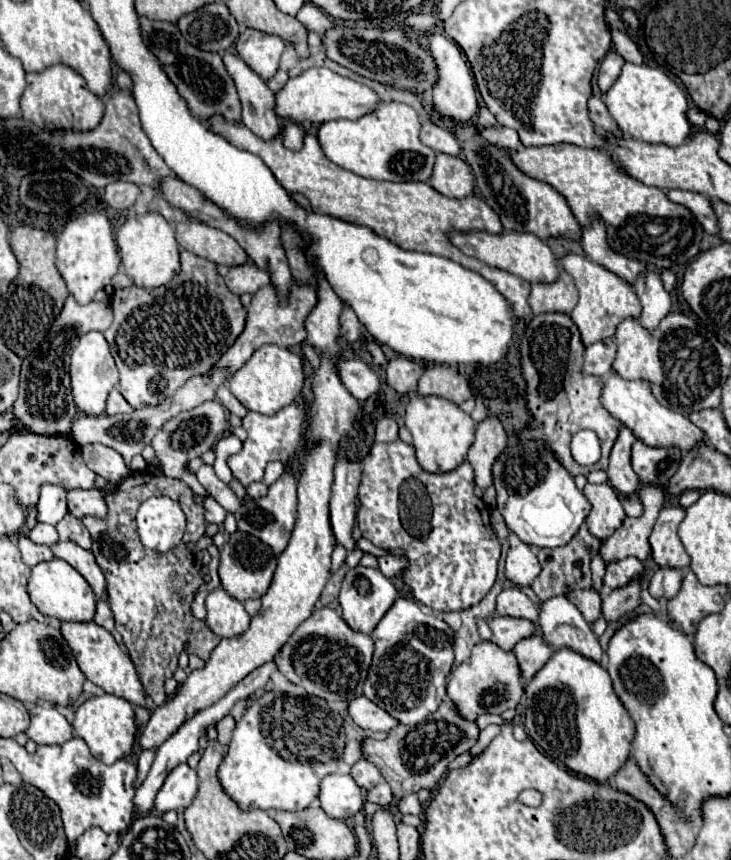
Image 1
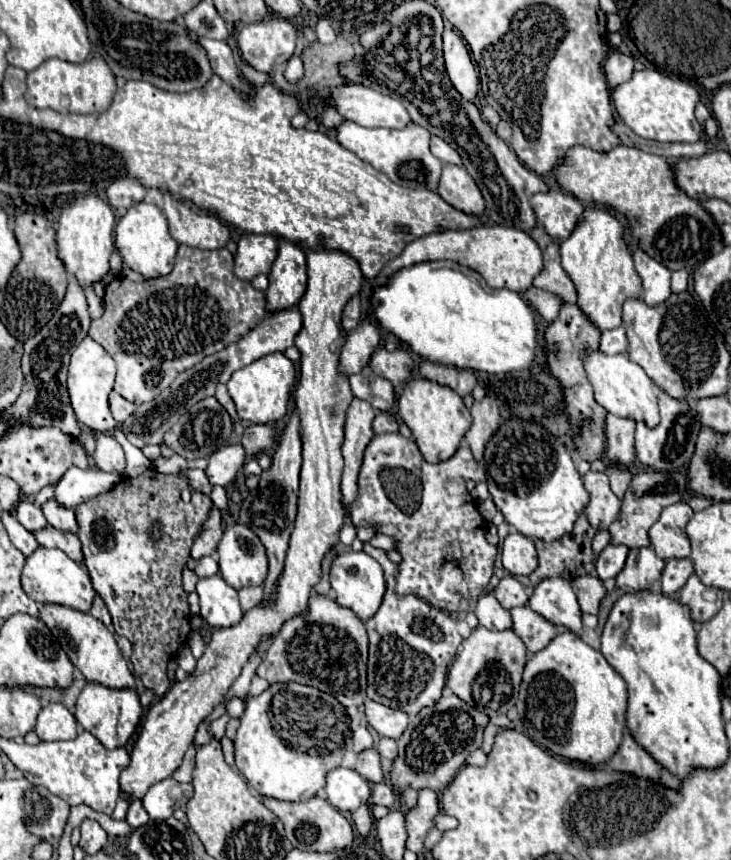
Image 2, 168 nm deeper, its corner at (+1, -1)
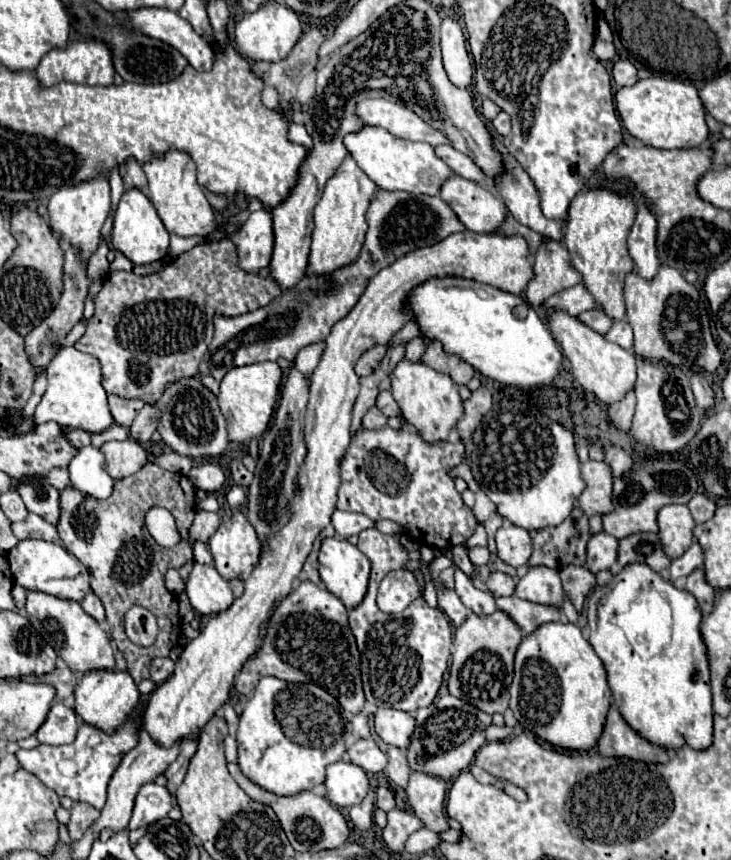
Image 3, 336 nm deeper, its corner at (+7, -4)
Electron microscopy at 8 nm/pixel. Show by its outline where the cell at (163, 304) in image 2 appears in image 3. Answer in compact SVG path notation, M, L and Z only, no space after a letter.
M233 240L203 242L189 252L177 256L169 262L163 272L151 276L137 276L133 272L107 272L103 276L103 286L93 298L95 314L87 322L85 334L75 342L79 352L87 352L99 360L103 372L103 388L107 394L117 394L121 398L141 398L145 402L161 396L167 384L183 376L195 376L201 356L213 338L213 316L241 316L257 308L267 306L273 298L281 294L281 286L275 278L261 278L239 268L237 248Z

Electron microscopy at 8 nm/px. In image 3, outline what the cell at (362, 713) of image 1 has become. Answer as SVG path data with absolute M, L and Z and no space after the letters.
M379 708L375 714L375 732L389 746L409 748L411 734L415 732L415 718L403 710Z

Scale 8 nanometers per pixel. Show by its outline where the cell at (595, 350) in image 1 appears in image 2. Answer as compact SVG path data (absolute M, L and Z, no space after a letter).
M617 327L611 331L603 331L601 333L601 341L599 341L599 351L607 353L607 355L615 355L615 353L625 353L627 351L627 337L625 337L625 329Z

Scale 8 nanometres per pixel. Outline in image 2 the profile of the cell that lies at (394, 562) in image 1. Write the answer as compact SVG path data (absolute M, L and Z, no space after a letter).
M365 543L363 551L381 563L387 579L387 593L379 611L365 623L369 633L367 697L385 707L399 709L409 717L415 717L423 707L433 707L441 699L447 667L463 639L457 633L457 621L451 619L449 613L429 605L415 595L395 593L397 565L389 561L383 549L375 549Z

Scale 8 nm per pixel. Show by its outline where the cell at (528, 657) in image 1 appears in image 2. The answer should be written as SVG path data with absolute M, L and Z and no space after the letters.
M527 605L519 609L511 609L511 617L513 617L513 631L521 637L529 653L537 653L539 649L547 647L551 639L563 633L563 627L551 625L549 621L533 613Z

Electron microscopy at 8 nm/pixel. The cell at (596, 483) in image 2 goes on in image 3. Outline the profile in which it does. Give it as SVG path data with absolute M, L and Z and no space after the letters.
M587 460L581 466L581 476L585 480L585 490L579 496L579 508L587 514L605 514L613 510L611 504L611 486L613 486L613 474L607 462L595 462Z

